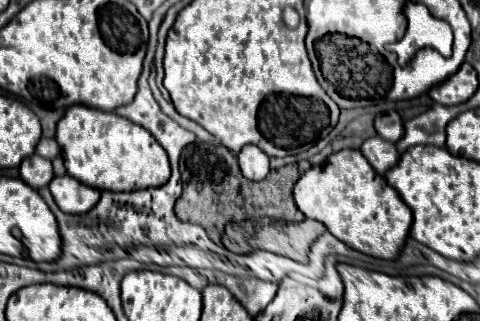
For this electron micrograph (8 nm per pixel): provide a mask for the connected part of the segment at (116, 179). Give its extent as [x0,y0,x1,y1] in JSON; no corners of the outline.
[56,106,170,192]

